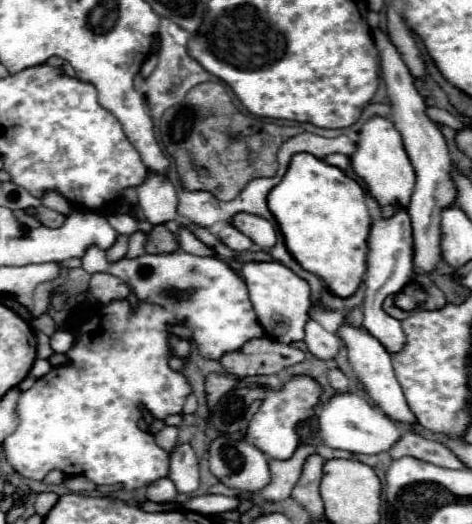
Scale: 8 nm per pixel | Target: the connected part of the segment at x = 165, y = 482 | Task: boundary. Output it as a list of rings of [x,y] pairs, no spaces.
[[[157,479],[147,487],[147,499],[155,503],[171,503],[173,497],[177,495],[177,489],[171,479]]]

